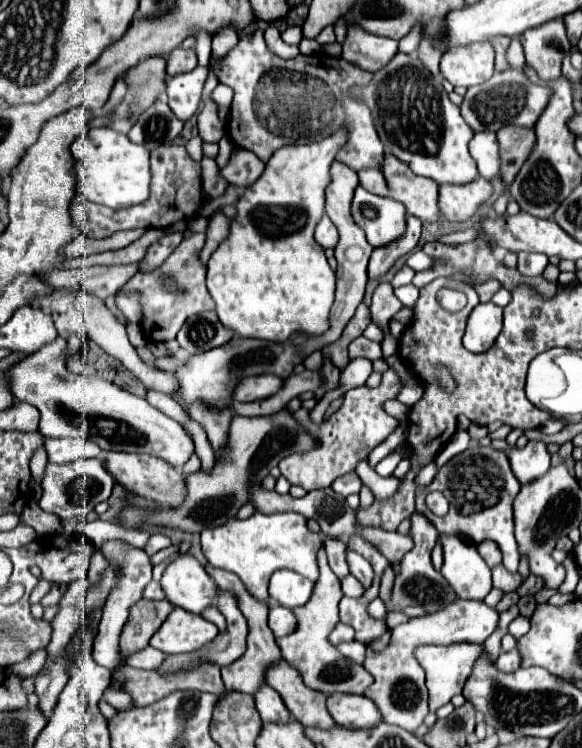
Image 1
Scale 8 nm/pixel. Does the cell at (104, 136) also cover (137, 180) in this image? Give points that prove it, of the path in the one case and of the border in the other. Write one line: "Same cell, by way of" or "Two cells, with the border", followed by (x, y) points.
Same cell, by way of (121, 156)

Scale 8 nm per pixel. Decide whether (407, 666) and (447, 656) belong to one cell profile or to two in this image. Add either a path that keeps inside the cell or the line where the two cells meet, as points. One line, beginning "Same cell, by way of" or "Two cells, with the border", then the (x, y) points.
Two cells, with the border (430, 712), (428, 708), (426, 678), (424, 670), (422, 670), (422, 667), (416, 660), (415, 649), (426, 644), (447, 646), (463, 642), (483, 645)

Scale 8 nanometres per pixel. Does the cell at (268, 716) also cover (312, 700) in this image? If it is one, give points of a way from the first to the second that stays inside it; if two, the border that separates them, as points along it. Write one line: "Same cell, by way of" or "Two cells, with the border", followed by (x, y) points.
Two cells, with the border (266, 685), (269, 685), (269, 687), (272, 687), (279, 693), (283, 703), (285, 703), (294, 718)

